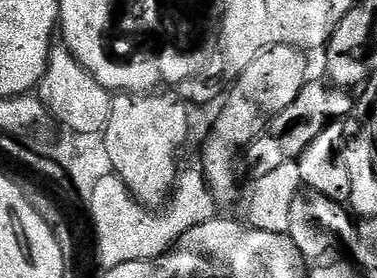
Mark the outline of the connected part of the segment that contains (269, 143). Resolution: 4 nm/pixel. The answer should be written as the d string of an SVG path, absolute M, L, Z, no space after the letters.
M305 83L304 89L278 114L265 128L264 133L254 142L250 142L246 149L246 160L248 156L248 172L252 178L266 178L276 167L284 165L291 160L299 161L302 150L322 134L322 130L330 122L340 122L352 112L353 93L347 88L338 88L331 83L324 84Z

